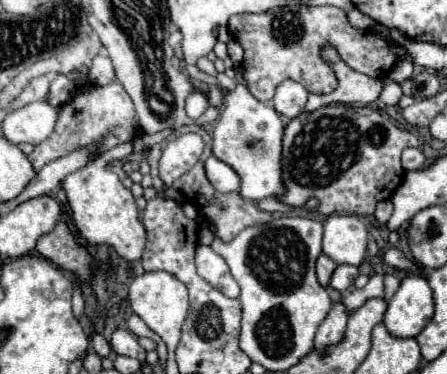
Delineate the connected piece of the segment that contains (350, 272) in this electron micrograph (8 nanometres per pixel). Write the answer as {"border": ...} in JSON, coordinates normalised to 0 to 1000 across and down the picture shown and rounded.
{"border":[[[756,711],[747,722],[747,733],[743,733],[738,765],[752,770],[752,775],[761,775],[761,781],[774,781],[792,759],[796,738],[801,738],[801,717],[796,711]]]}

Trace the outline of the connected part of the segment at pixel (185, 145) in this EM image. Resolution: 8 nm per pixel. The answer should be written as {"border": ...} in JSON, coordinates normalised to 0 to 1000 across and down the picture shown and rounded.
{"border":[[[407,358],[385,374],[358,422],[358,476],[380,497],[394,476],[416,465],[443,428],[456,401],[456,380],[443,358]]]}

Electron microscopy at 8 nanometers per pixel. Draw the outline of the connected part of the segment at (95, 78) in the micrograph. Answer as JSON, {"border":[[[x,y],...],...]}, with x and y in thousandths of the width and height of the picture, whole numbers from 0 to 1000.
{"border":[[[219,144],[206,155],[206,171],[197,182],[197,209],[224,230],[257,217],[255,182],[237,144]]]}

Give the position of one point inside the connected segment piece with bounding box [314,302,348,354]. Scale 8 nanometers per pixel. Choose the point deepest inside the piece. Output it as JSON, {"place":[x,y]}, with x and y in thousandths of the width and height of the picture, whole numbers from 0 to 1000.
{"place":[740,885]}

